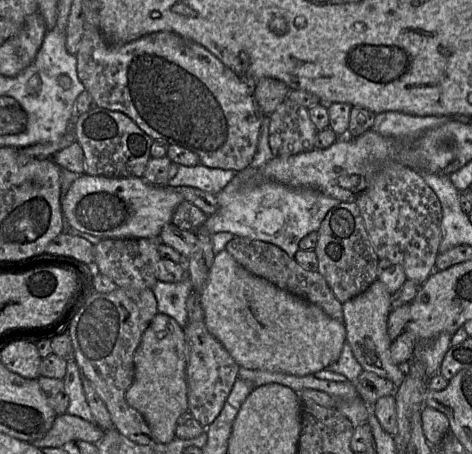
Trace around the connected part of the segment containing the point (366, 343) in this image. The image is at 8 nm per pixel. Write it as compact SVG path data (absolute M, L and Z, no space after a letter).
M376 279L364 292L342 304L343 323L346 329L346 342L365 371L391 381L398 388L405 378L390 354L392 341L387 332L391 294L384 284Z

